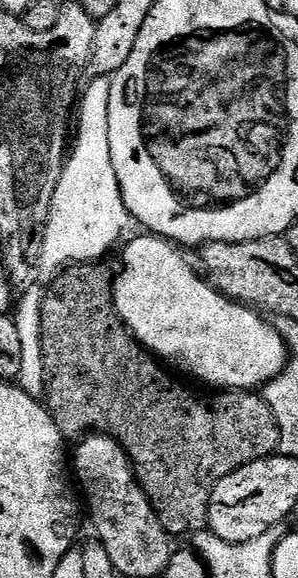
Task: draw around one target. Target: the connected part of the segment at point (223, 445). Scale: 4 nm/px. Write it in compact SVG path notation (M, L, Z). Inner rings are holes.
M97 261L95 263L85 263L76 275L76 279L67 279L67 274L60 273L51 280L52 288L42 295L40 308L42 309L42 357L44 358L44 393L43 402L46 404L58 429L65 437L83 437L89 433L99 433L108 435L111 439L116 439L120 447L128 454L128 459L132 463L132 472L136 474L141 489L146 493L146 497L152 502L152 508L156 510L158 521L173 537L179 535L195 536L196 532L203 531L208 525L208 506L210 505L210 493L214 485L222 477L234 473L242 465L253 463L255 459L264 459L267 455L274 455L280 449L280 430L278 421L270 409L270 405L263 397L256 393L246 391L225 391L217 390L215 393L204 393L208 395L195 395L184 383L179 383L175 379L177 376L161 360L157 359L152 352L148 351L143 345L132 336L128 326L120 319L120 314L116 312L116 302L112 296L112 283L104 280L102 276L107 273L107 262Z

